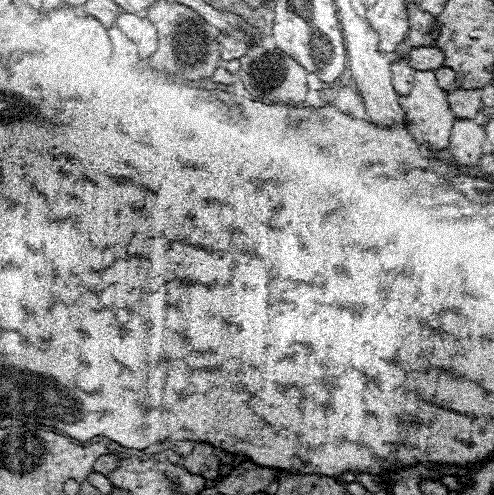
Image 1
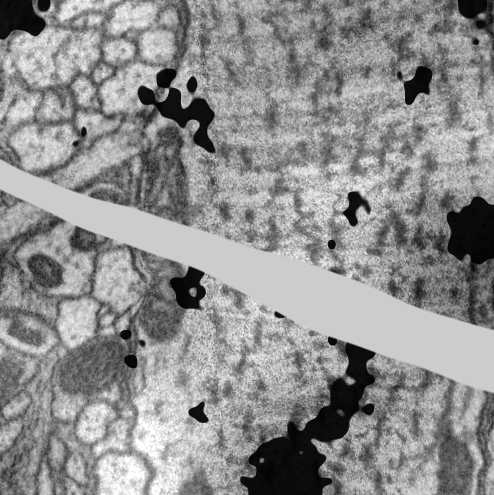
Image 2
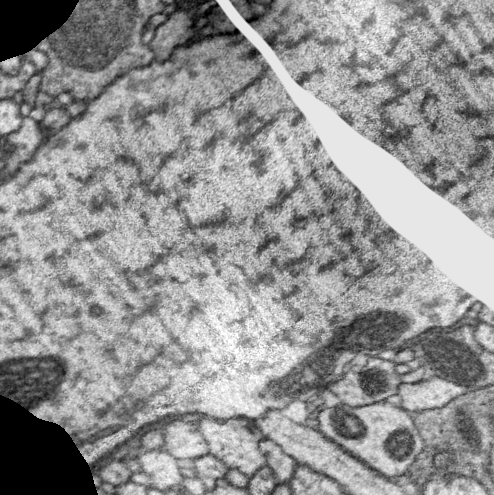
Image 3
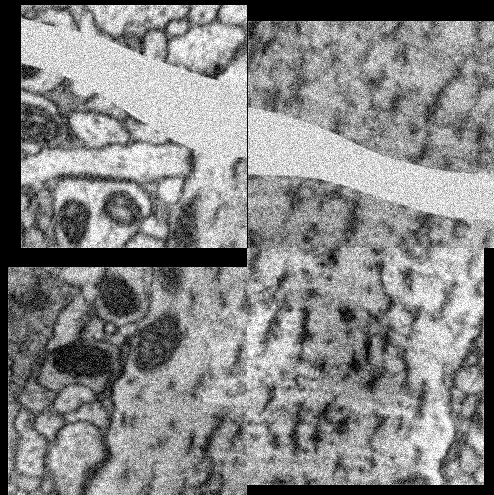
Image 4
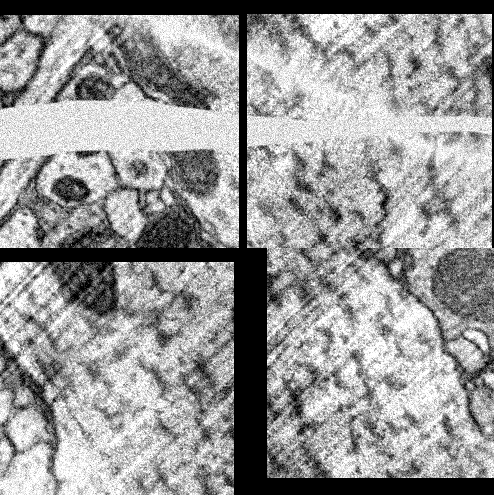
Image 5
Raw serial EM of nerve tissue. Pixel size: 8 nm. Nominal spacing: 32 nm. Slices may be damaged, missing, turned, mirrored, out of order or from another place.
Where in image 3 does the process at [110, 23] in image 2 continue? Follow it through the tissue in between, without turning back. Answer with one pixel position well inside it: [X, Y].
[163, 470]

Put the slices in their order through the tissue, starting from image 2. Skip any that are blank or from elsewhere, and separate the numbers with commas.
2, 5, 3, 4, 1

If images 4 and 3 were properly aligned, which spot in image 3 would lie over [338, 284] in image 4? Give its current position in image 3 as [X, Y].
[244, 191]

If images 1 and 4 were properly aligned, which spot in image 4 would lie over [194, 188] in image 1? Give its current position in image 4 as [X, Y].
[218, 386]

